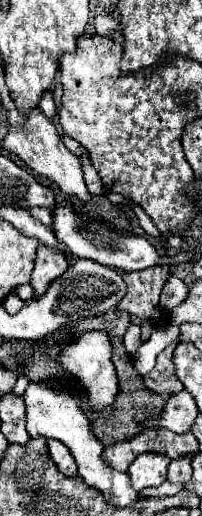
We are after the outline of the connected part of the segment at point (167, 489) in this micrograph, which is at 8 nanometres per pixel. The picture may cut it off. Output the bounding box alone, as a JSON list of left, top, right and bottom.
[143,483,183,497]

